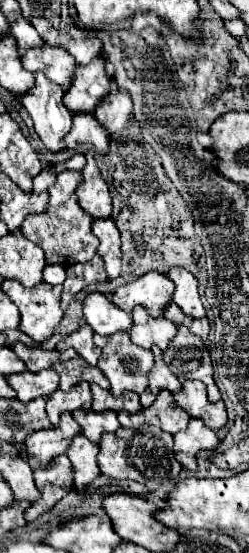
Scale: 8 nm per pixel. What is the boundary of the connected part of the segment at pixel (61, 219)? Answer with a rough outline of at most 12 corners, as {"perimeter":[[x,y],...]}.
{"perimeter":[[63,171],[41,215],[21,233],[47,263],[69,267],[97,253],[93,217],[75,195],[81,171]]}

